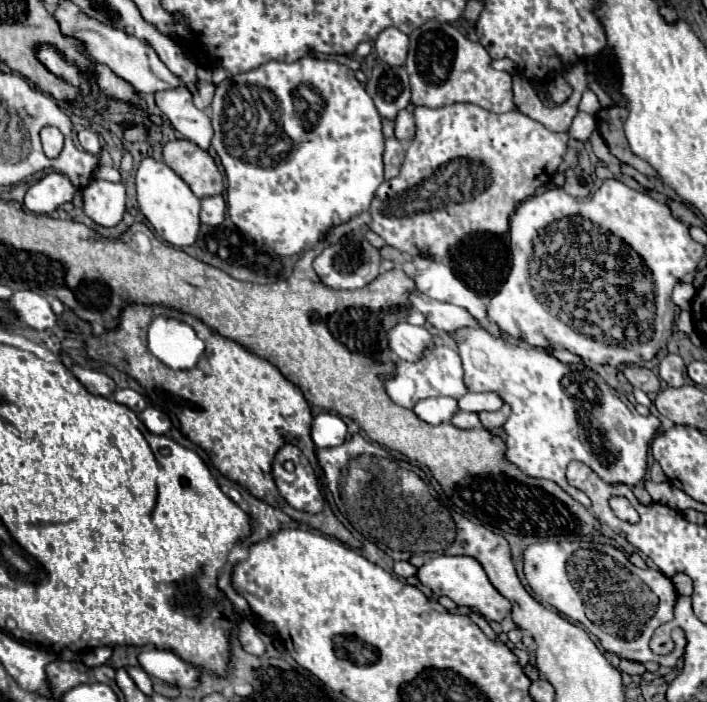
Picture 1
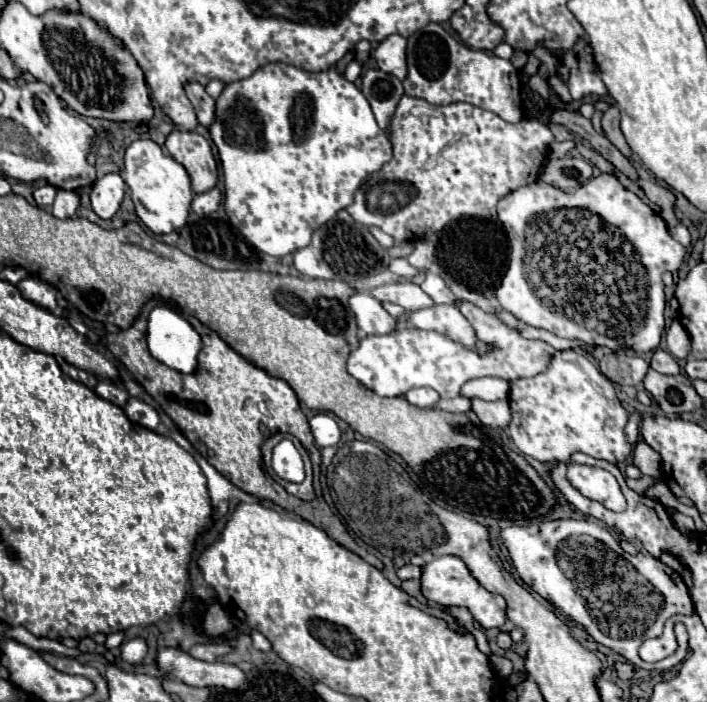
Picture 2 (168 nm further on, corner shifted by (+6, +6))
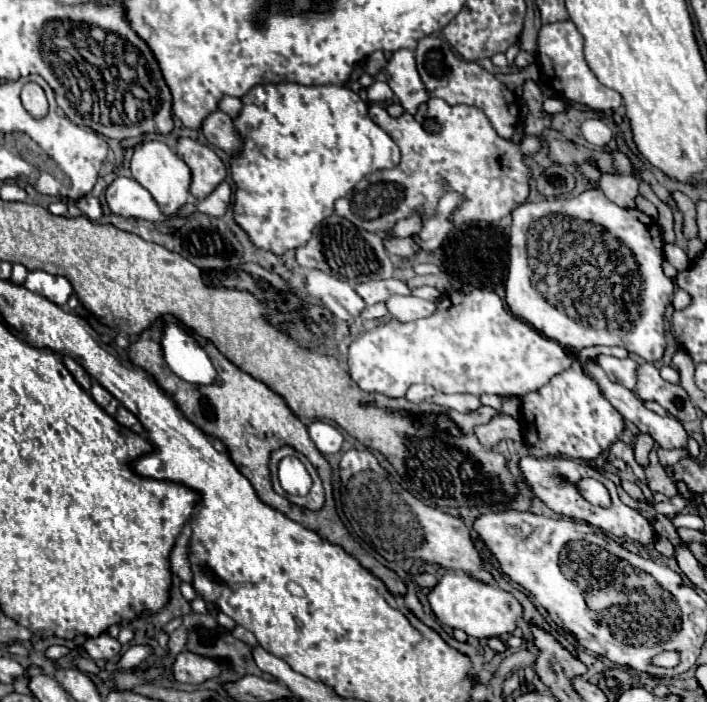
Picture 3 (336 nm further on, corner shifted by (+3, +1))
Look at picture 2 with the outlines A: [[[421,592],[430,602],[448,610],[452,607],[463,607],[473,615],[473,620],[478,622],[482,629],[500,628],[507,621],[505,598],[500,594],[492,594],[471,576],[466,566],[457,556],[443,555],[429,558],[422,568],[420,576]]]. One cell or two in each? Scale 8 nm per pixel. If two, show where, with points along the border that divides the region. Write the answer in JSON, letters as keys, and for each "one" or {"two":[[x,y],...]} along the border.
{"A":"one"}

